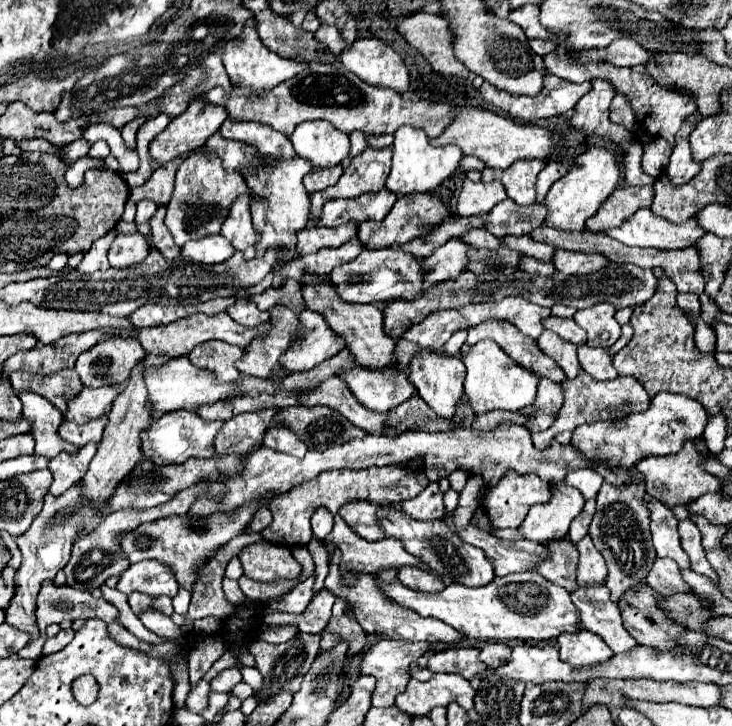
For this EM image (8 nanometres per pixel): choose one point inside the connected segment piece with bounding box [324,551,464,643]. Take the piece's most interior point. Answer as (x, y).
(378, 616)

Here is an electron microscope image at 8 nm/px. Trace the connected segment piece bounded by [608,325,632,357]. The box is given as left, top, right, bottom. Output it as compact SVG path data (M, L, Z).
M624 325L624 327L622 327L622 337L620 337L612 347L608 347L608 353L614 357L630 339L632 339L632 327L630 327L630 325Z

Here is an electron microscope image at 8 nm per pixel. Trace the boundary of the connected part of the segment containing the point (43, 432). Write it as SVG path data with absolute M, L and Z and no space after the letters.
M20 393L20 401L24 405L24 417L32 423L32 435L36 439L36 455L44 455L48 459L58 453L76 453L78 447L60 439L58 427L64 421L60 409L56 409L50 401L36 393Z

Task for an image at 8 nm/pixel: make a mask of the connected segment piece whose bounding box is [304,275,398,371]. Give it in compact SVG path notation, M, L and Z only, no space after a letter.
M306 275L304 301L310 311L320 313L328 323L328 327L346 341L346 349L350 349L358 367L370 369L370 371L386 369L388 365L398 367L396 341L384 333L384 315L376 305L344 305L344 301L336 297L336 289L332 289L332 285L322 283L320 277L312 277L312 275Z

